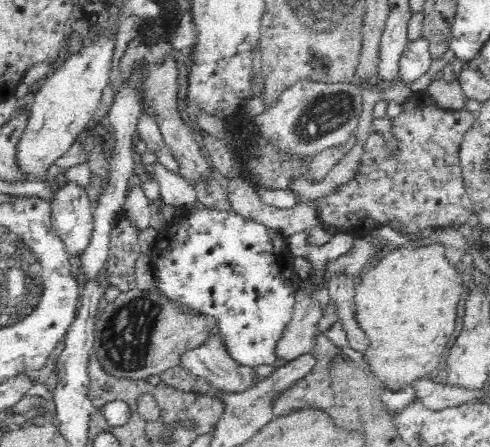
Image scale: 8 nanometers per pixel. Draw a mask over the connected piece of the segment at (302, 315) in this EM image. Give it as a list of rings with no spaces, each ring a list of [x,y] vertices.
[[[311,292],[296,293],[292,321],[286,325],[281,341],[278,342],[278,358],[290,361],[313,351],[318,336],[316,324],[323,318],[318,299]]]

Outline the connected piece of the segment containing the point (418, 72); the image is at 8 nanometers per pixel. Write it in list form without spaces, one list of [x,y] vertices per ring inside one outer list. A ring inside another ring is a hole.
[[[422,36],[414,42],[408,42],[399,60],[399,81],[414,82],[420,76],[430,72],[429,42]]]

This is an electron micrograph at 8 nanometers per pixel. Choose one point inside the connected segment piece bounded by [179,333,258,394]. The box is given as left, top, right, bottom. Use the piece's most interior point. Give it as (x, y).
(212, 362)

